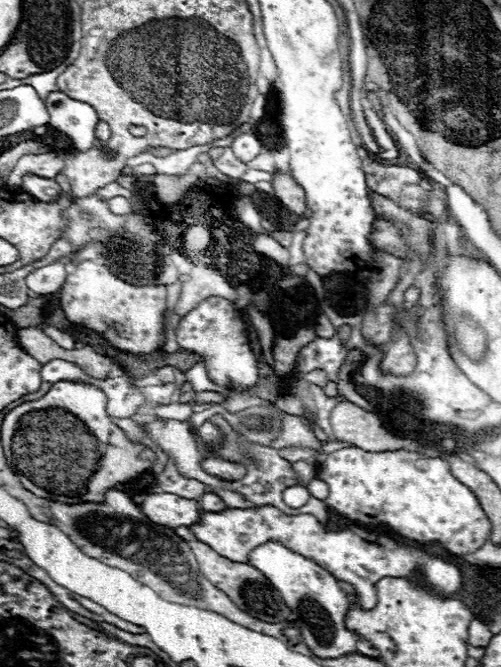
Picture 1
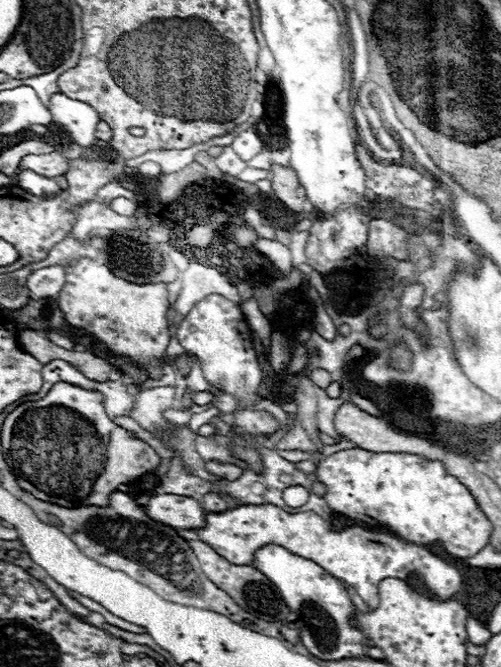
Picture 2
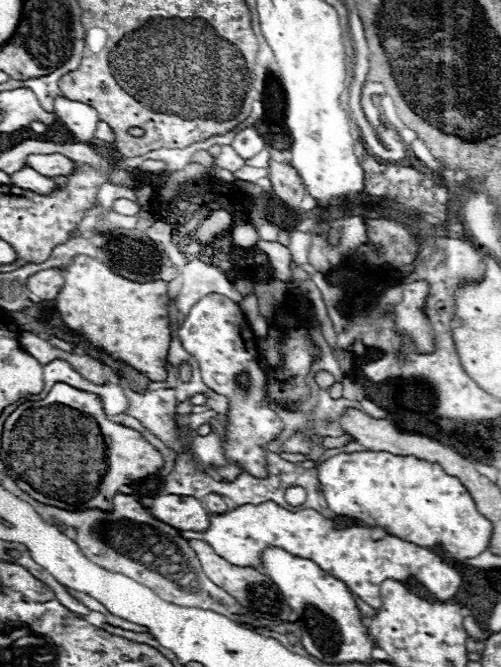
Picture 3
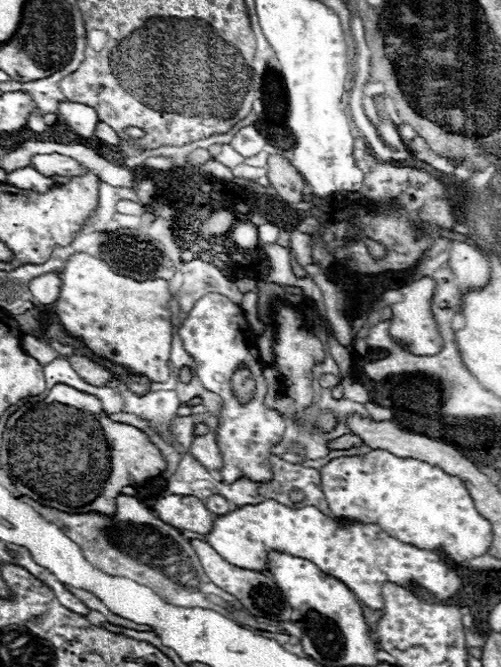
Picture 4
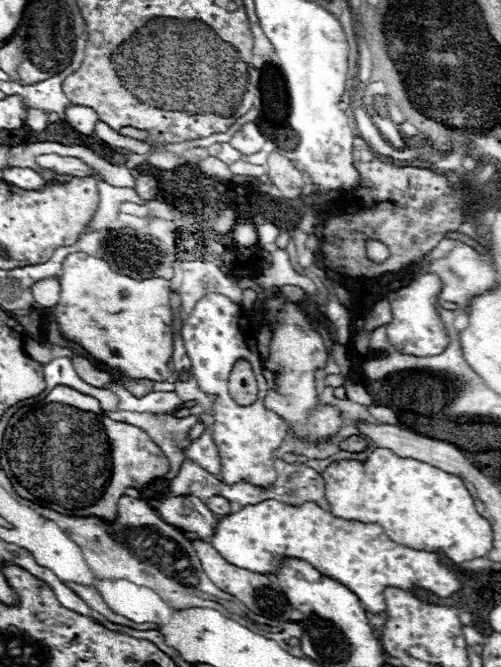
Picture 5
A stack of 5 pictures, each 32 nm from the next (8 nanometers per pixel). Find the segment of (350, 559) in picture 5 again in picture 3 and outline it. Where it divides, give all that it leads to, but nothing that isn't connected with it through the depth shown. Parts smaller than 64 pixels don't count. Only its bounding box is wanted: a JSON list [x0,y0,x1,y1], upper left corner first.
[202,502,462,608]

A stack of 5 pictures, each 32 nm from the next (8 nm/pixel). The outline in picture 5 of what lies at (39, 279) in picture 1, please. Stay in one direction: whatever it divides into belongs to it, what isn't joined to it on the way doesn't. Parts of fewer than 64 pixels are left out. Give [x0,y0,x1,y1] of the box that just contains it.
[32,276,60,308]

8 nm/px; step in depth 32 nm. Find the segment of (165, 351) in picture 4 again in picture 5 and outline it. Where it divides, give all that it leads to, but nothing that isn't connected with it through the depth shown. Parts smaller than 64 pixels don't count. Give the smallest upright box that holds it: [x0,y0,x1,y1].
[54,252,172,382]

